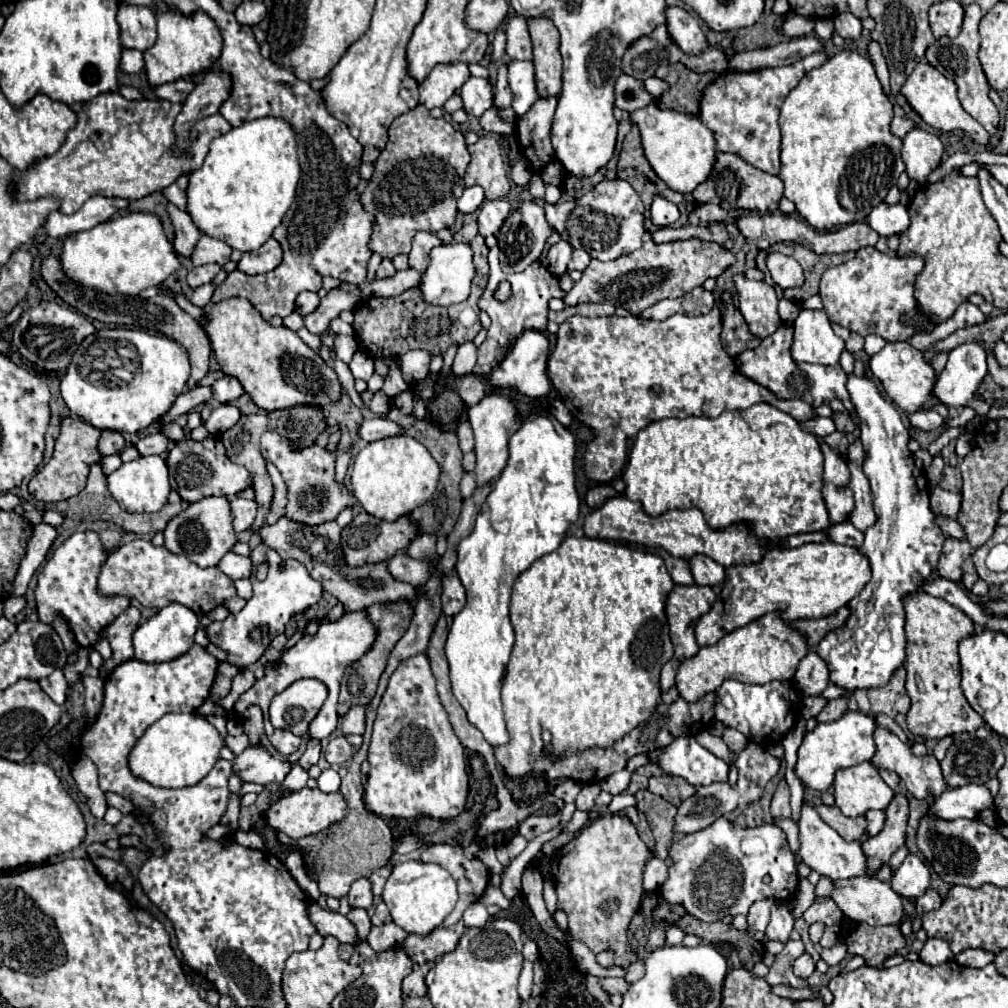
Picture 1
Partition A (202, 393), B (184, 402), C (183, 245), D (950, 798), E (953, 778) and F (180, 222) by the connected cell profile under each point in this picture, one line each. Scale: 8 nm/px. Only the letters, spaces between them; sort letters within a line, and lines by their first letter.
A B
C F
D
E

